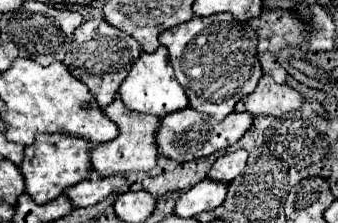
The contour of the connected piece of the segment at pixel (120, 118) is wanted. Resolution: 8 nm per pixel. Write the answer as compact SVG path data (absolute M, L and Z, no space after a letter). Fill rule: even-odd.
M115 99L107 109L103 109L103 113L119 127L119 137L115 137L115 141L93 147L91 151L93 171L97 171L101 177L129 171L151 171L159 159L155 145L155 131L159 127L159 117L129 111L127 107L123 107L121 99Z

